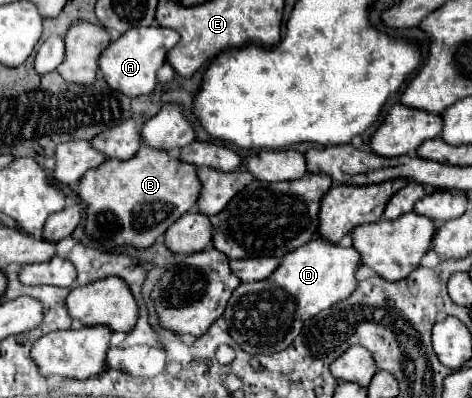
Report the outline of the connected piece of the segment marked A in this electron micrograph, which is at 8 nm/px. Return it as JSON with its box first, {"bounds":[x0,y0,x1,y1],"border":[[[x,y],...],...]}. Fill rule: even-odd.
{"bounds":[98,26,180,96],"border":[[[148,26],[148,28],[130,28],[124,32],[116,42],[110,42],[110,46],[100,54],[98,66],[108,82],[110,88],[126,94],[126,96],[140,96],[150,94],[156,86],[156,70],[164,64],[166,52],[180,40],[176,30],[166,30],[160,26]]]}

